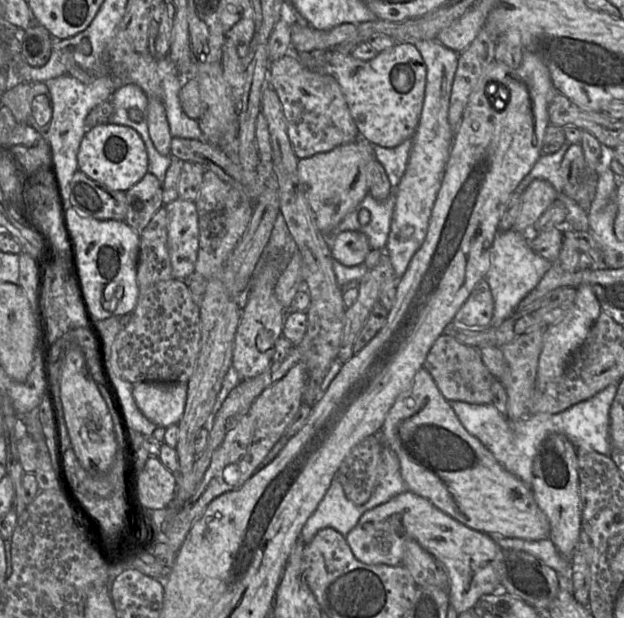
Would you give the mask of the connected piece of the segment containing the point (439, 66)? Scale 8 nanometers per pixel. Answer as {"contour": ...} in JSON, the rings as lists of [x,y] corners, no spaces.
{"contour":[[[420,40],[412,44],[426,66],[426,86],[418,127],[412,139],[396,147],[386,148],[372,144],[376,161],[384,168],[391,186],[395,188],[399,184],[395,194],[395,218],[386,245],[398,278],[404,275],[413,255],[426,238],[431,212],[446,169],[453,140],[448,108],[459,57],[459,53],[436,40]]]}

